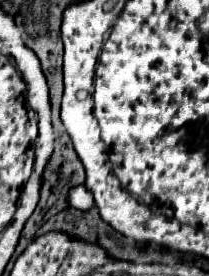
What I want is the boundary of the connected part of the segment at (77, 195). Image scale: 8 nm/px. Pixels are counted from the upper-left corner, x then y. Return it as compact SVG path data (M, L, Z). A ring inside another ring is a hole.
M77 186L69 192L69 204L81 212L89 212L93 208L93 198L85 186Z

